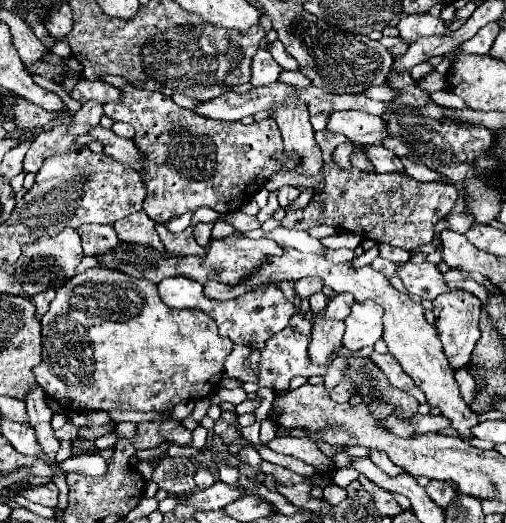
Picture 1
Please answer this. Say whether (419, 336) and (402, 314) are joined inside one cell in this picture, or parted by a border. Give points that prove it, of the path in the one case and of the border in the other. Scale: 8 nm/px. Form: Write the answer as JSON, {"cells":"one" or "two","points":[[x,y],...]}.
{"cells":"one","points":[[406,327]]}

